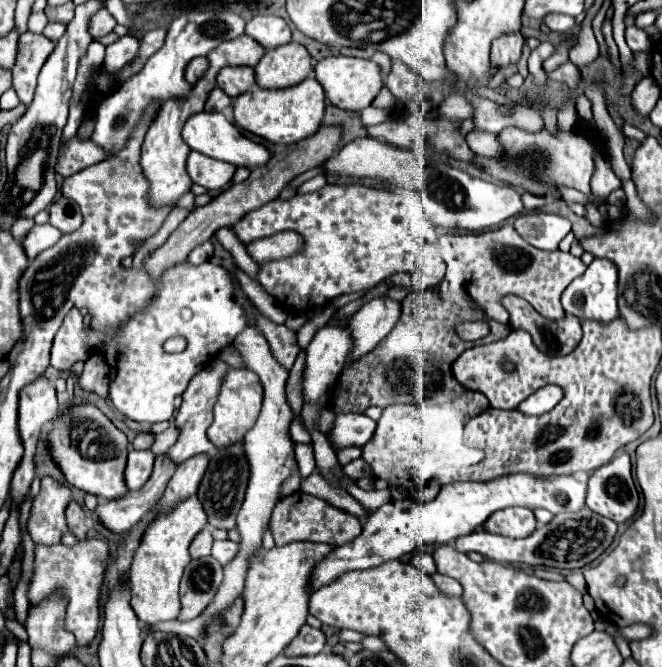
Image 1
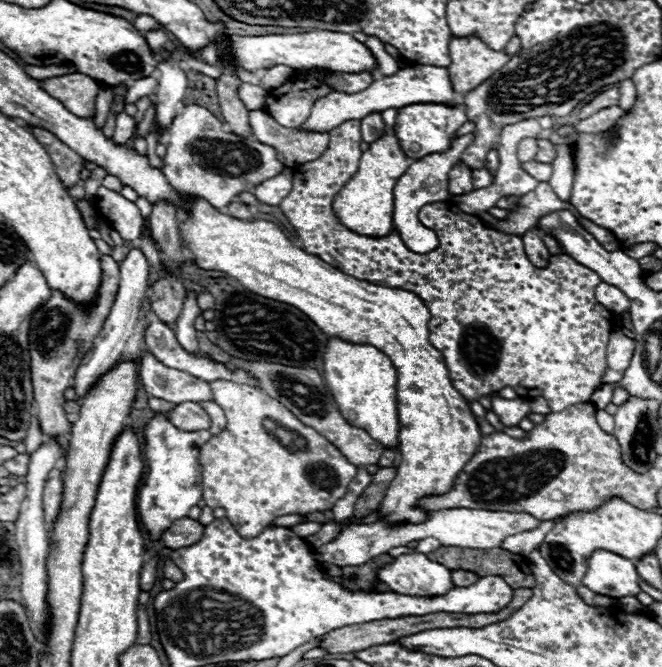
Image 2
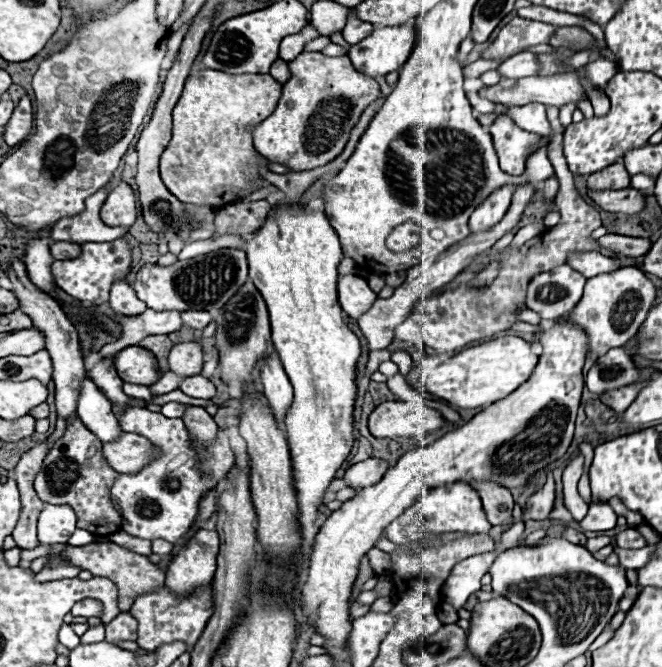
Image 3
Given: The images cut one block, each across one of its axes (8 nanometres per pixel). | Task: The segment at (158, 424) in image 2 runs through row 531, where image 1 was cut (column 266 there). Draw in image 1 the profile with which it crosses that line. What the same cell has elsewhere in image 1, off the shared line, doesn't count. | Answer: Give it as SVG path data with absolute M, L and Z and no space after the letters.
M200 112L200 114L194 114L188 118L188 122L184 124L184 130L182 130L182 136L184 136L184 142L200 152L200 154L206 154L210 158L216 158L216 160L222 160L222 162L228 162L228 164L234 164L236 168L260 168L260 166L266 166L268 160L270 160L270 152L266 146L246 138L232 122L226 120L224 114L210 114L210 112Z

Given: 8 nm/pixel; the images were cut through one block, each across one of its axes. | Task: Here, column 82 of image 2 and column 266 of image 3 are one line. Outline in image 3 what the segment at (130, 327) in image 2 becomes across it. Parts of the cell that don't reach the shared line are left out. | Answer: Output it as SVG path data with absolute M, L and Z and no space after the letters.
M270 354L266 360L262 360L262 386L264 386L264 394L274 410L276 422L280 426L280 430L284 430L284 416L288 406L292 404L292 384L288 380L288 376L284 374L282 362L278 358L278 354Z

